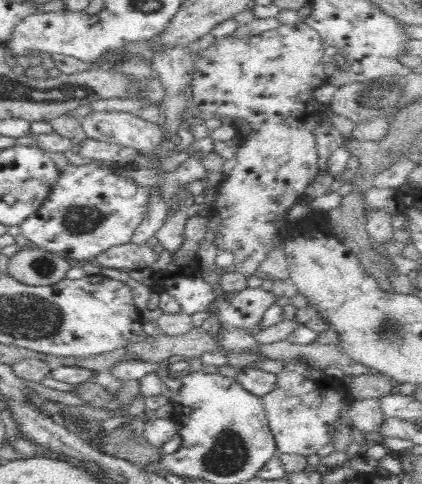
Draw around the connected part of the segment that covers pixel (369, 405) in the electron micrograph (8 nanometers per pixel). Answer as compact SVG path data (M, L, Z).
M379 398L355 400L351 404L348 415L351 418L352 426L364 434L374 434L386 418Z

